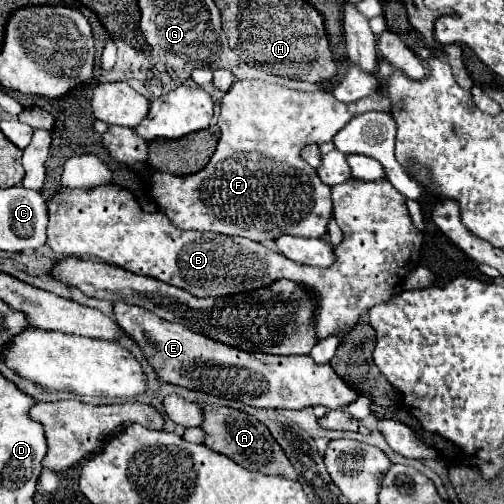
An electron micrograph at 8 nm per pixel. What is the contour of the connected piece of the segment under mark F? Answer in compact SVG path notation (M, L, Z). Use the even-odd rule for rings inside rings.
M238 80L222 98L222 112L218 120L220 140L216 152L212 154L210 162L194 174L174 176L168 172L150 170L146 140L140 138L132 128L108 126L108 132L102 134L102 144L108 150L110 158L138 174L148 198L158 206L158 212L166 214L170 222L180 230L210 230L228 236L244 236L258 242L274 240L284 234L302 238L322 238L328 232L328 218L332 214L330 186L326 186L318 178L316 170L304 162L304 158L300 156L302 148L310 142L332 140L334 134L346 126L346 122L350 122L354 116L362 112L390 112L390 108L390 100L380 92L344 104L338 102L330 92L298 92L262 80Z

